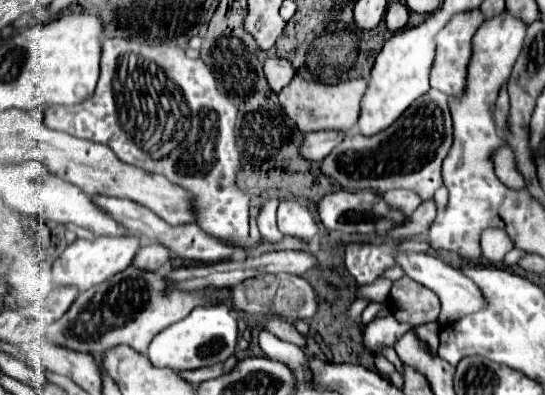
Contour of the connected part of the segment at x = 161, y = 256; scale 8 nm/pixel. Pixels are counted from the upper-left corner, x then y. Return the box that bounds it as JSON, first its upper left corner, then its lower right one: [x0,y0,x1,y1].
[133,244,171,270]

